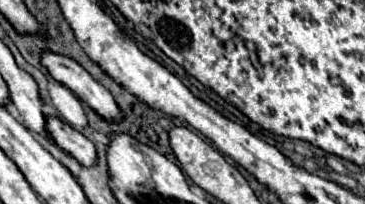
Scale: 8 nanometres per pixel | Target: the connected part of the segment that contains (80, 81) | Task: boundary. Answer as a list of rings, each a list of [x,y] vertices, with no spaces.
[[[45,49],[41,53],[41,65],[49,71],[49,75],[55,81],[69,87],[81,101],[85,101],[101,117],[113,121],[121,119],[121,109],[117,107],[111,93],[103,85],[99,85],[77,61]]]

